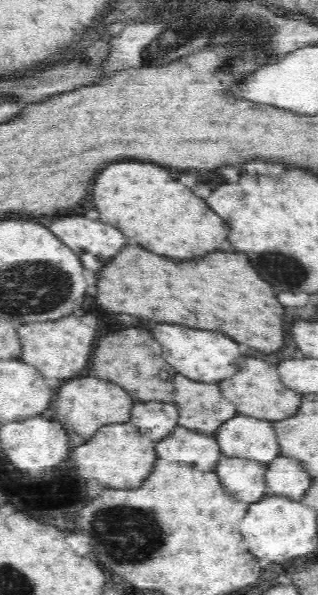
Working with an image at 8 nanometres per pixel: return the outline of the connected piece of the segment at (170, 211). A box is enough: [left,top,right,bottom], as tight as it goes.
[94,162,228,258]

